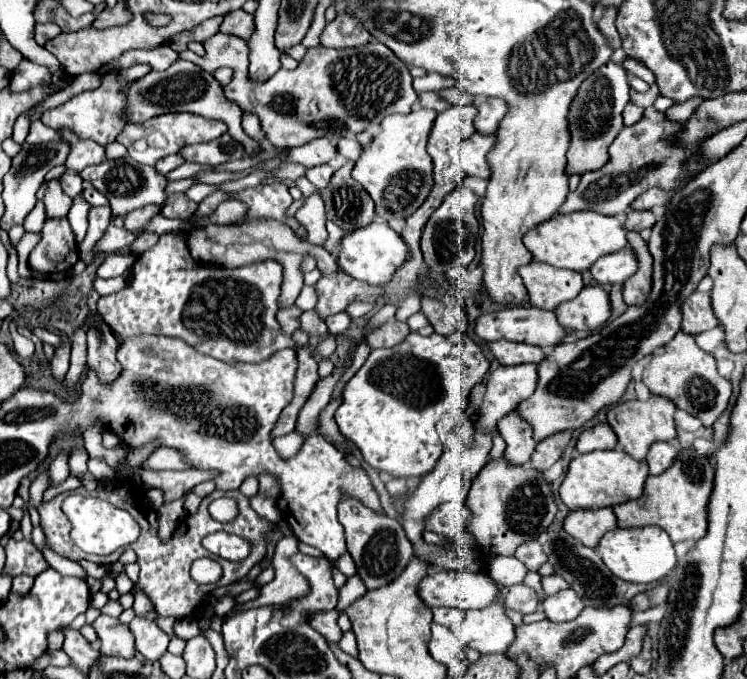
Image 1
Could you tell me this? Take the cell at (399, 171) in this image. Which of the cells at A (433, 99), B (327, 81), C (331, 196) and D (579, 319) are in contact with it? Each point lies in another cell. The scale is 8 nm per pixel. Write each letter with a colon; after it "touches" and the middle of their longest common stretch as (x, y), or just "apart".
A: touches (428, 108)
B: touches (397, 113)
C: touches (364, 189)
D: apart

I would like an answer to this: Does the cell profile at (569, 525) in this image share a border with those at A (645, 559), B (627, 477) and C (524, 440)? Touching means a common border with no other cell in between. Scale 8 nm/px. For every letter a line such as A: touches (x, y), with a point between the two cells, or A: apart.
A: touches (603, 535)
B: touches (590, 508)
C: apart

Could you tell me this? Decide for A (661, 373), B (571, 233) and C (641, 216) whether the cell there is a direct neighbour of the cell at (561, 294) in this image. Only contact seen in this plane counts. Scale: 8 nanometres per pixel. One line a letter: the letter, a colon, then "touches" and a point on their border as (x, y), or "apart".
A: apart
B: touches (563, 268)
C: apart

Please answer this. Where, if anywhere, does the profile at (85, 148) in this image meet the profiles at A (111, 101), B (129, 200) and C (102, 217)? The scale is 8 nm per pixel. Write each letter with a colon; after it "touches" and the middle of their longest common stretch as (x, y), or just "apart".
A: touches (81, 136)
B: touches (92, 164)
C: apart

